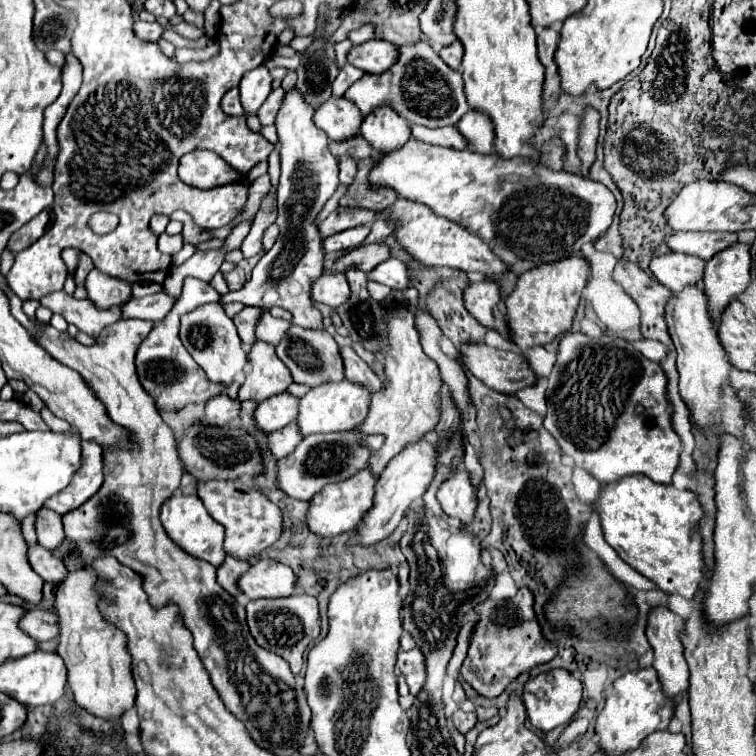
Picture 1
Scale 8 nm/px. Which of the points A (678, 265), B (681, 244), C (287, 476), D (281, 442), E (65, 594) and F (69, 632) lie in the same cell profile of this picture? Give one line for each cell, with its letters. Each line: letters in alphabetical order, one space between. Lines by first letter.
A
B
C
D
E F

